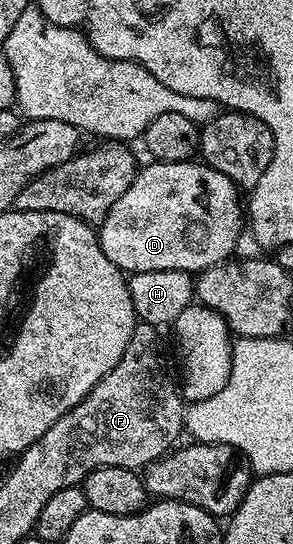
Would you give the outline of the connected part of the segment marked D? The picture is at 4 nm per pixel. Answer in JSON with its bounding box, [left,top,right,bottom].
[98,160,242,274]

